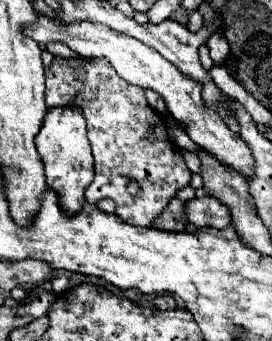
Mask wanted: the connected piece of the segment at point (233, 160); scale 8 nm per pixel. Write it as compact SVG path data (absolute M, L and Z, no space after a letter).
M40 16L40 24L36 28L28 28L28 36L32 36L38 44L62 42L70 46L82 58L106 58L114 66L118 76L124 78L128 84L134 84L140 88L152 88L154 92L158 92L164 98L168 112L174 116L174 120L178 120L184 126L186 134L196 144L208 148L214 156L220 156L224 164L236 168L242 176L252 176L252 154L248 146L244 146L244 140L226 126L226 122L220 118L218 112L210 110L204 104L200 96L200 84L192 84L192 80L176 72L176 68L172 68L172 64L168 64L168 60L164 60L156 50L148 48L146 44L138 40L132 40L130 36L116 34L110 28L104 28L104 24L80 22L68 28L52 28L52 24L44 20L44 16Z

